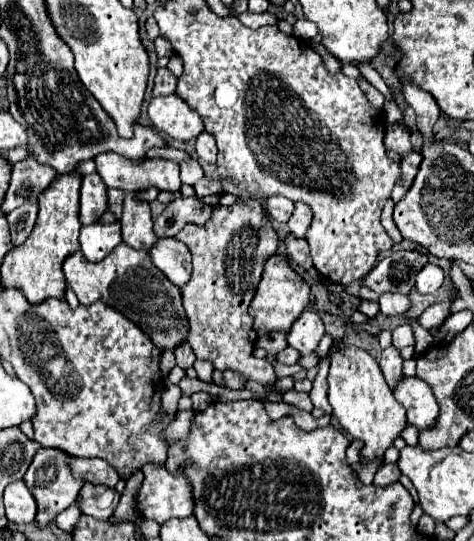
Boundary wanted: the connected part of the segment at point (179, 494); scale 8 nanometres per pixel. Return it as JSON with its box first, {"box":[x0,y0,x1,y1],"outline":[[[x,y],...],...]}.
{"box":[137,464,193,524],"outline":[[[145,464],[145,480],[137,494],[137,510],[159,524],[169,518],[193,516],[193,486],[183,468],[171,474],[165,464]]]}

